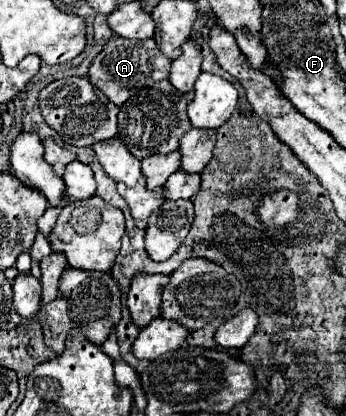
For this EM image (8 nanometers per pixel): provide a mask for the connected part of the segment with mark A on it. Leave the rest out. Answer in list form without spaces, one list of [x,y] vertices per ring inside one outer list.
[[[112,37],[102,51],[94,57],[90,63],[88,79],[90,83],[100,89],[114,105],[122,105],[128,97],[132,97],[140,87],[150,87],[156,81],[168,79],[170,73],[170,59],[160,53],[158,45],[154,39],[144,39],[144,41],[132,41],[132,39],[122,39],[122,37]]]

